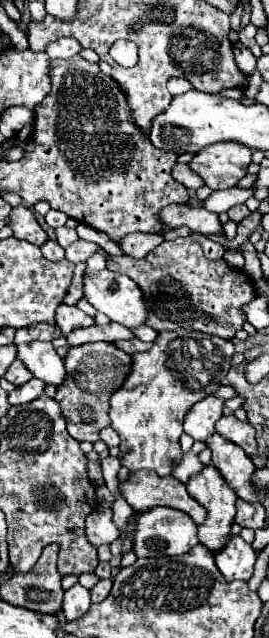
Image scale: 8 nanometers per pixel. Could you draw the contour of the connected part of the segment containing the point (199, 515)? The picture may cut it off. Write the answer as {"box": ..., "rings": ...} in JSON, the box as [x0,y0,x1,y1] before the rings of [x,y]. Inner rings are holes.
{"box":[120,470,206,524],"rings":[[[138,470],[120,484],[126,502],[138,510],[146,512],[154,506],[168,506],[186,512],[196,524],[206,520],[206,510],[186,492],[186,484],[176,478],[162,478],[150,470]]]}

